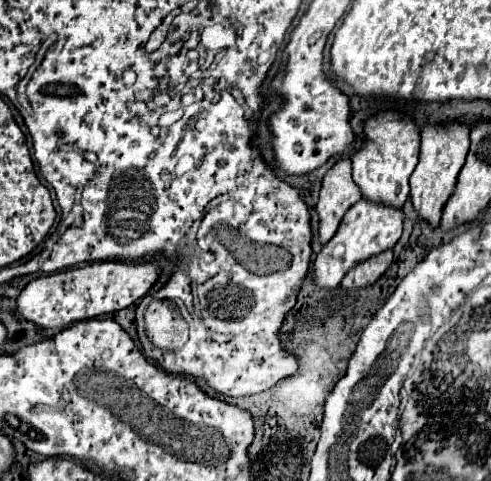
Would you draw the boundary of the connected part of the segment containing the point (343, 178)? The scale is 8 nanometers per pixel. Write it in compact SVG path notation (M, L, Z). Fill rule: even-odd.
M344 158L336 162L324 176L320 200L316 204L316 212L320 218L320 244L326 244L336 234L344 214L360 200L360 196L360 188L352 180L350 160Z

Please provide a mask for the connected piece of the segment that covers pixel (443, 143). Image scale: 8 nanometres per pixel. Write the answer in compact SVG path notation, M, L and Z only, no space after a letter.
M450 124L450 126L440 126L440 128L424 128L422 130L422 144L420 144L420 160L416 170L410 176L410 198L414 204L416 214L434 230L440 224L440 216L444 210L444 204L448 202L448 198L452 196L452 192L456 190L456 182L458 182L458 174L464 166L466 154L468 154L468 146L470 146L470 138L468 138L468 128L458 126L458 124Z

